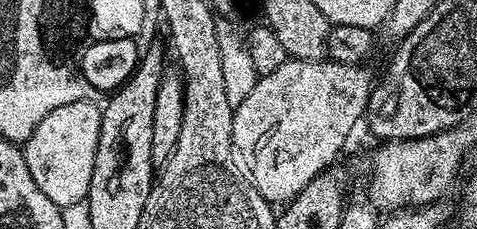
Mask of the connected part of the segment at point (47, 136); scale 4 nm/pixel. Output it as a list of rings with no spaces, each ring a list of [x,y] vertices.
[[[80,101],[79,103],[67,103],[64,107],[55,107],[43,123],[35,127],[28,141],[24,142],[23,149],[31,162],[35,183],[40,191],[64,207],[71,203],[85,201],[91,187],[91,171],[95,171],[95,151],[99,147],[99,127],[101,126],[102,106],[95,101]]]

